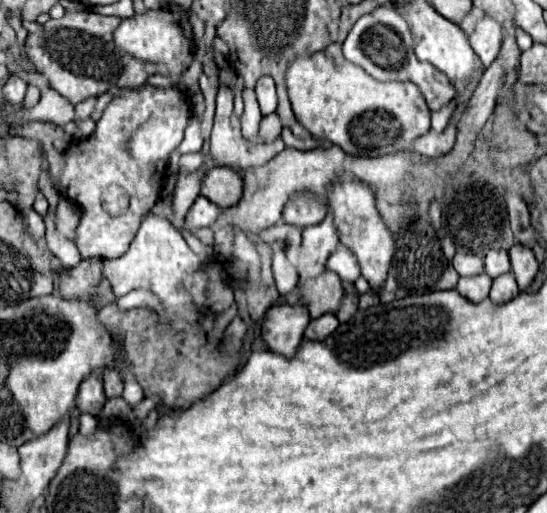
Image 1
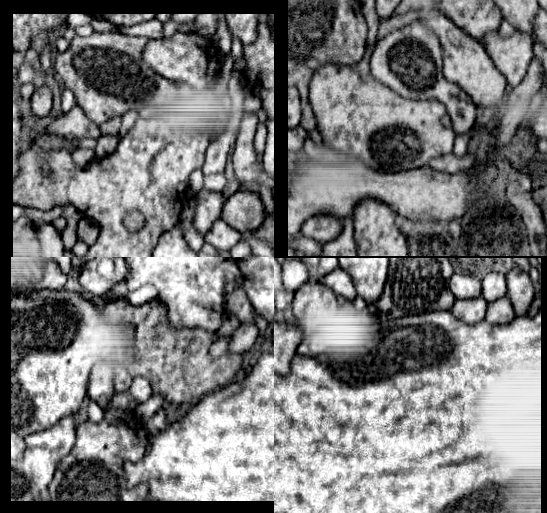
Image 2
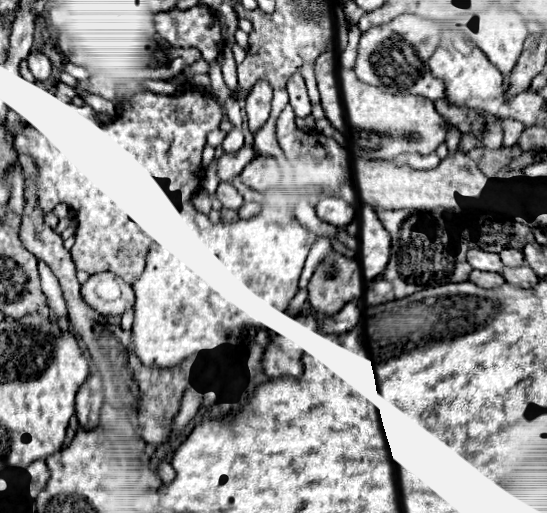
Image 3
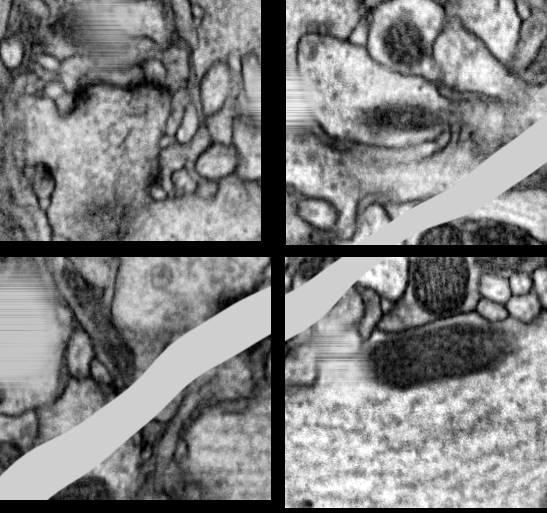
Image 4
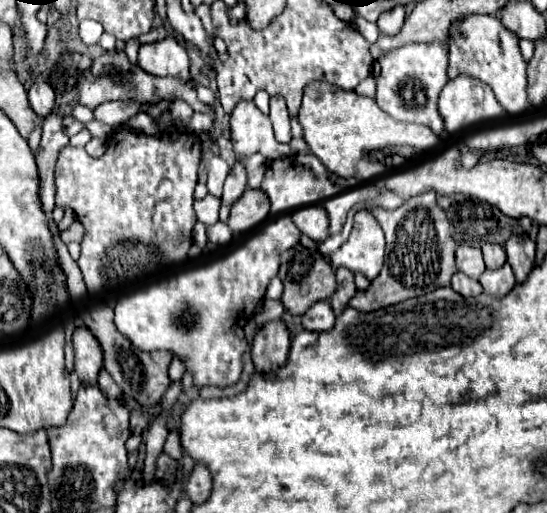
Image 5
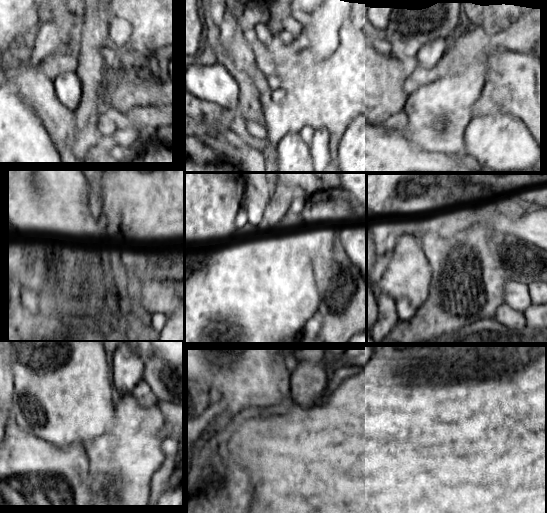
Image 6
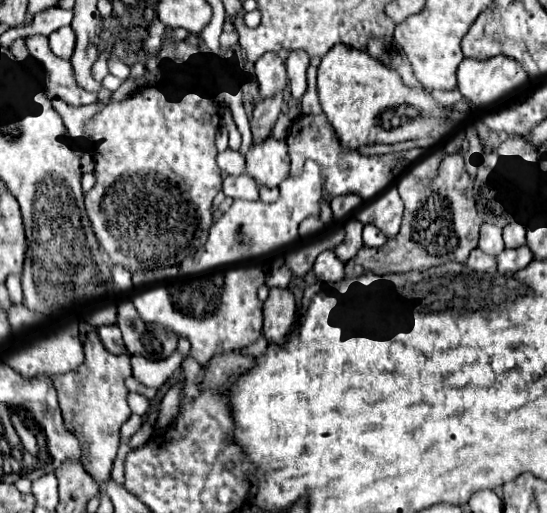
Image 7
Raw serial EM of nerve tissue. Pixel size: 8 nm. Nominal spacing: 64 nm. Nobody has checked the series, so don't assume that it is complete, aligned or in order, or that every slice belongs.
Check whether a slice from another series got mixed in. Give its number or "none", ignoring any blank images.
none

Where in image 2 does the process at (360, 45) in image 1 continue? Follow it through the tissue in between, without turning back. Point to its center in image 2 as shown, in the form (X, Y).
(410, 61)

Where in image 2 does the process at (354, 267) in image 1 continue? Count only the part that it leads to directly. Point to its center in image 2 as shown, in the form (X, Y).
(340, 281)

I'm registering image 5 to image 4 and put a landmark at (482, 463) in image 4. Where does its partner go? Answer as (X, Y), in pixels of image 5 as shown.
(453, 438)

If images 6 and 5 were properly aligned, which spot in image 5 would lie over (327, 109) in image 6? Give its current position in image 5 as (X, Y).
(281, 74)

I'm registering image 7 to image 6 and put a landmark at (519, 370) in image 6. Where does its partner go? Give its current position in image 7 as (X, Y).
(494, 309)

